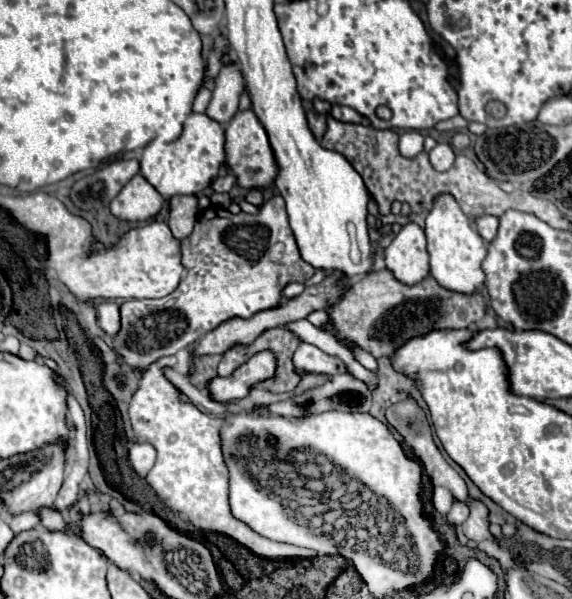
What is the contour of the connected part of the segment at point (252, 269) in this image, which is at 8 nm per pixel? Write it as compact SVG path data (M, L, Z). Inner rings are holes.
M274 194L260 208L258 214L244 214L244 212L230 214L228 210L216 206L204 210L200 218L196 218L194 232L186 240L182 240L182 264L188 270L188 274L184 274L184 278L180 280L178 288L172 294L156 300L126 300L120 306L120 330L112 338L112 348L122 358L122 362L132 370L138 372L148 370L150 364L158 362L164 356L176 354L180 348L190 346L200 336L214 330L218 324L222 324L232 316L248 318L260 310L278 306L282 288L288 282L306 282L314 274L314 268L308 262L304 262L298 252L294 234L288 224L286 206L280 194ZM272 244L282 244L282 254L278 260L270 260L266 256L266 250Z

